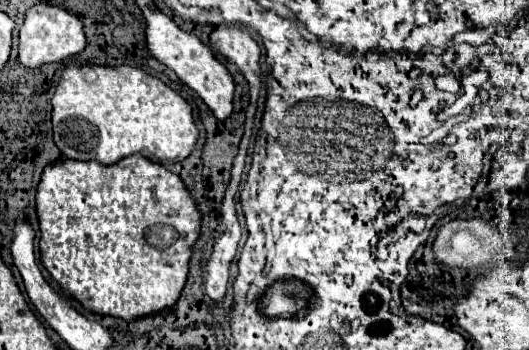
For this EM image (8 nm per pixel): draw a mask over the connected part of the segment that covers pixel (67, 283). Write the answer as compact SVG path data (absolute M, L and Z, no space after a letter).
M126 156L118 164L110 164L110 166L104 166L96 160L78 162L78 160L58 158L58 160L50 162L42 172L42 178L40 178L40 184L36 190L36 214L38 214L38 224L40 224L40 232L42 232L42 236L40 236L42 266L58 282L62 292L72 296L76 302L80 302L88 312L116 316L122 320L136 320L136 318L160 312L166 306L170 308L178 302L180 292L188 278L188 260L192 254L192 246L200 234L200 212L196 210L196 204L194 204L192 196L188 194L188 190L184 188L182 180L176 174L172 174L170 170L166 170L164 166L158 166L156 162L150 162L142 156Z

